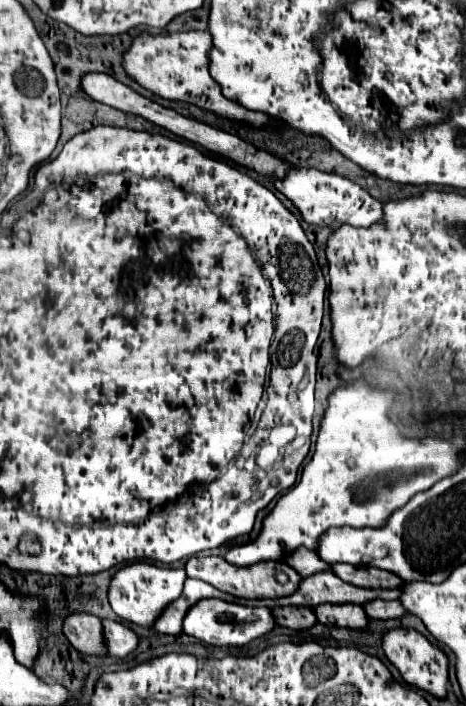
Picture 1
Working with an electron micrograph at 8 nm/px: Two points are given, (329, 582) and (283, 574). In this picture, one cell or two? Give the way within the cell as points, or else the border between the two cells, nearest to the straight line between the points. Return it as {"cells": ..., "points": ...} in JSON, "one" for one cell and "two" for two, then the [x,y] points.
{"cells":"two","points":[[271,599],[288,597],[290,594],[293,594],[294,590],[298,589],[298,586],[301,584],[301,581],[304,578]]}

